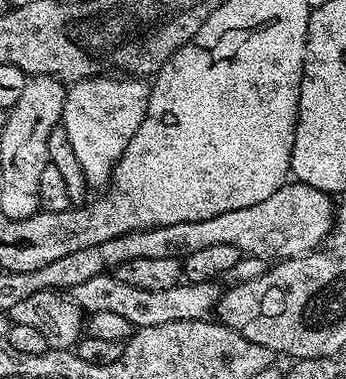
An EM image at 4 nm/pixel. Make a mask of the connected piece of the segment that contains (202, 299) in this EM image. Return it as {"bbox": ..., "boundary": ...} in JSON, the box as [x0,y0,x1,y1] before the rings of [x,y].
{"bbox":[69,272,221,329],"boundary":[[[110,272],[97,275],[93,279],[85,279],[85,283],[77,283],[77,287],[69,290],[72,301],[79,304],[84,314],[97,311],[110,311],[129,319],[135,329],[157,327],[161,323],[185,323],[186,321],[206,321],[216,312],[221,296],[221,289],[214,280],[205,283],[180,283],[167,288],[166,291],[144,291],[141,287],[133,287],[129,283],[121,283]]]}

